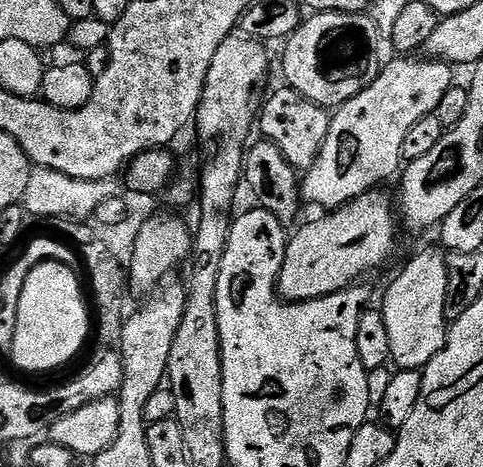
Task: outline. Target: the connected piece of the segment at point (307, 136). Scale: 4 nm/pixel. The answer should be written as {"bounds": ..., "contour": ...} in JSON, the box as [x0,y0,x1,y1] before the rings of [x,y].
{"bounds":[256,85,332,169],"contour":[[[285,85],[279,87],[279,91],[274,91],[267,97],[263,107],[261,104],[256,127],[259,132],[262,130],[261,138],[276,145],[276,149],[280,149],[280,153],[295,169],[305,169],[314,163],[318,150],[324,143],[324,137],[328,137],[332,115],[327,108],[308,101],[291,87]]]}

